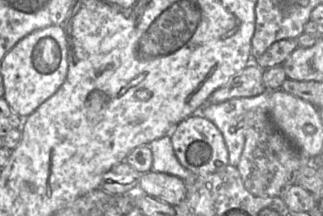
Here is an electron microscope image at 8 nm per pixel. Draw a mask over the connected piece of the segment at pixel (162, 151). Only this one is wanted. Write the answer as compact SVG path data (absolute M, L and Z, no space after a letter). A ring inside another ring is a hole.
M170 134L144 146L148 146L152 152L152 171L174 175L182 180L194 175L183 167L175 156Z

